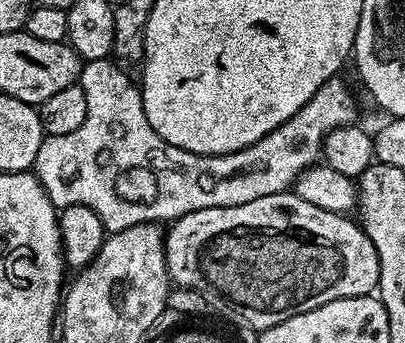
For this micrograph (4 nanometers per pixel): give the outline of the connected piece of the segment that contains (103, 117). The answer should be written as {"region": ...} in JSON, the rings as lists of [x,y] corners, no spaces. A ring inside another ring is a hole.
{"region":[[[110,57],[83,62],[80,86],[88,101],[88,117],[84,117],[84,125],[80,125],[80,129],[73,133],[46,135],[32,168],[55,208],[84,205],[97,213],[110,233],[141,223],[173,221],[196,209],[244,205],[248,201],[256,201],[256,197],[289,192],[295,179],[319,162],[322,144],[329,135],[336,128],[348,127],[355,122],[354,95],[346,88],[342,78],[335,77],[324,81],[324,85],[316,89],[312,101],[308,101],[308,105],[304,105],[300,113],[288,117],[284,125],[272,129],[272,133],[256,141],[256,145],[248,145],[227,155],[197,155],[176,145],[168,145],[168,141],[164,141],[164,137],[160,137],[160,133],[156,133],[156,129],[148,125],[148,117],[142,104],[141,86],[135,80],[134,83],[130,80],[130,75],[124,68],[126,67]]]}

